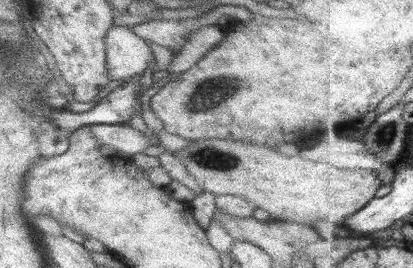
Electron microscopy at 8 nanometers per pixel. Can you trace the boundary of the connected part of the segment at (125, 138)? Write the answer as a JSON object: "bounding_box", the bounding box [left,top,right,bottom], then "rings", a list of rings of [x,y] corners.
{"bounding_box":[90,124,152,158],"rings":[[[93,124],[90,126],[91,133],[97,138],[100,145],[113,147],[117,152],[124,153],[124,157],[129,158],[135,153],[142,152],[152,145],[149,137],[145,136],[137,129],[123,124]]]}

